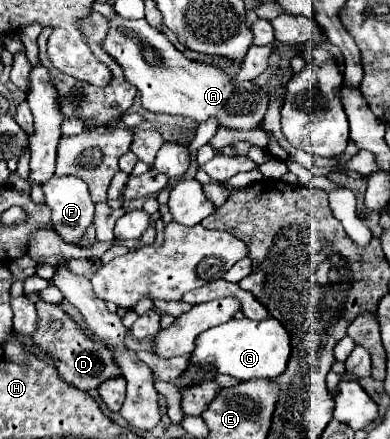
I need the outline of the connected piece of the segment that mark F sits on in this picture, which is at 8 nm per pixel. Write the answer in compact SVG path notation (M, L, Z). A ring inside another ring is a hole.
M51 177L43 193L51 209L51 225L61 241L85 247L83 233L93 223L95 213L87 183L79 177Z

